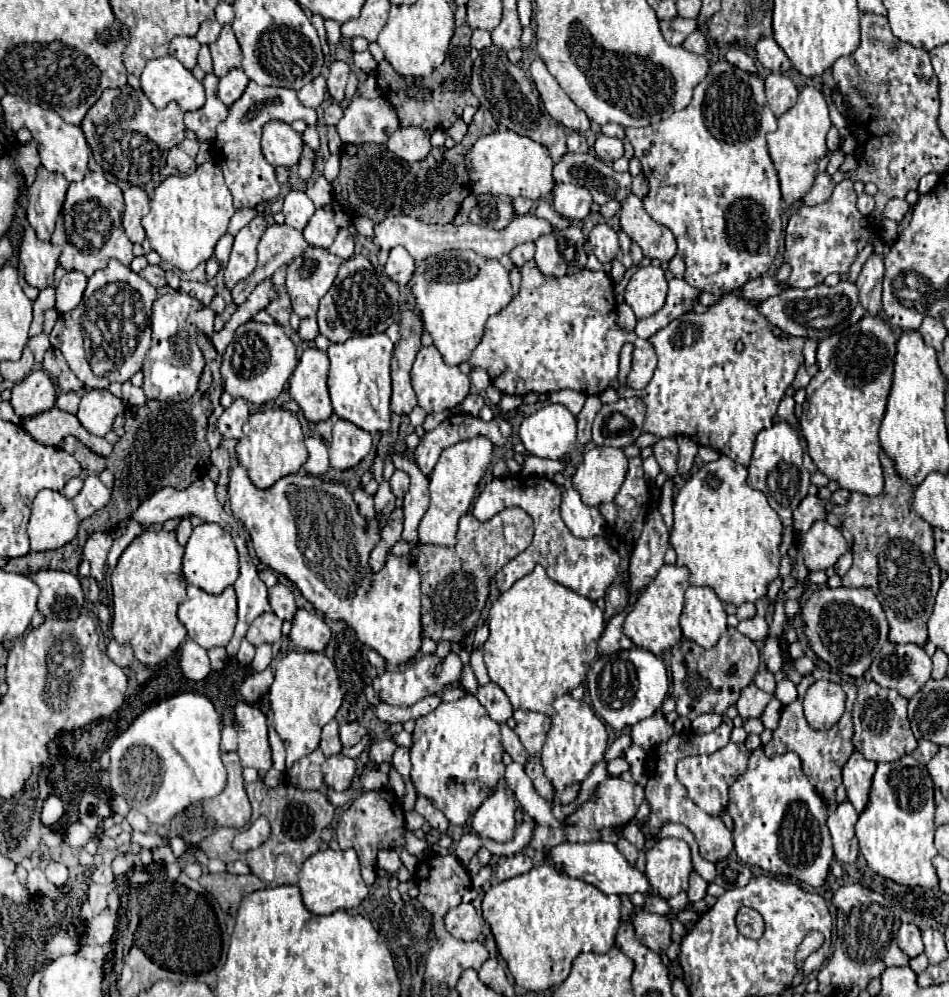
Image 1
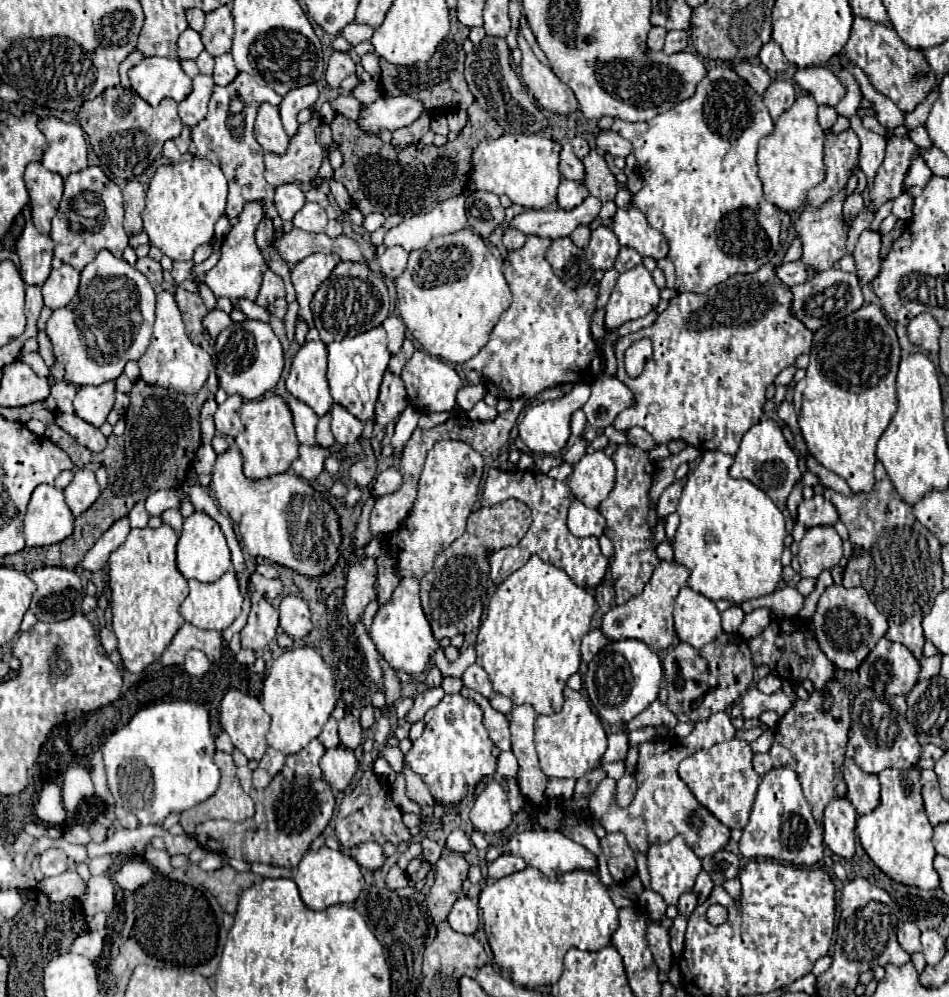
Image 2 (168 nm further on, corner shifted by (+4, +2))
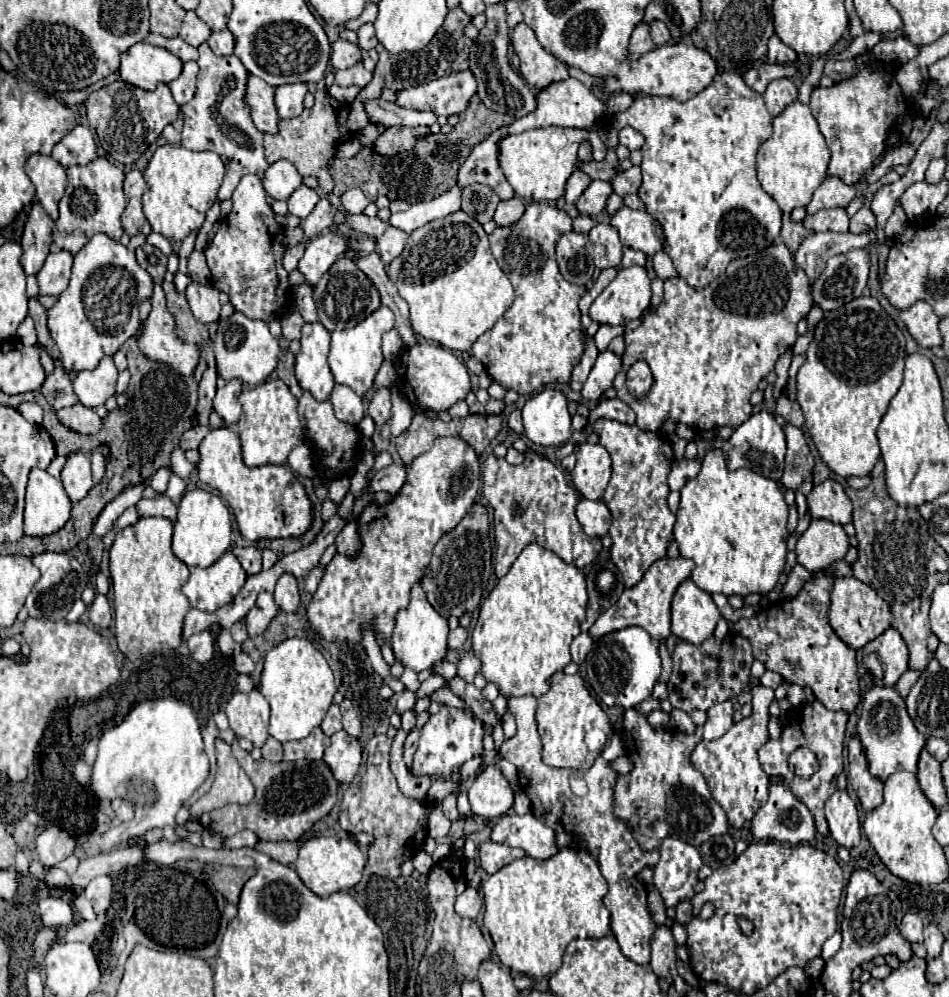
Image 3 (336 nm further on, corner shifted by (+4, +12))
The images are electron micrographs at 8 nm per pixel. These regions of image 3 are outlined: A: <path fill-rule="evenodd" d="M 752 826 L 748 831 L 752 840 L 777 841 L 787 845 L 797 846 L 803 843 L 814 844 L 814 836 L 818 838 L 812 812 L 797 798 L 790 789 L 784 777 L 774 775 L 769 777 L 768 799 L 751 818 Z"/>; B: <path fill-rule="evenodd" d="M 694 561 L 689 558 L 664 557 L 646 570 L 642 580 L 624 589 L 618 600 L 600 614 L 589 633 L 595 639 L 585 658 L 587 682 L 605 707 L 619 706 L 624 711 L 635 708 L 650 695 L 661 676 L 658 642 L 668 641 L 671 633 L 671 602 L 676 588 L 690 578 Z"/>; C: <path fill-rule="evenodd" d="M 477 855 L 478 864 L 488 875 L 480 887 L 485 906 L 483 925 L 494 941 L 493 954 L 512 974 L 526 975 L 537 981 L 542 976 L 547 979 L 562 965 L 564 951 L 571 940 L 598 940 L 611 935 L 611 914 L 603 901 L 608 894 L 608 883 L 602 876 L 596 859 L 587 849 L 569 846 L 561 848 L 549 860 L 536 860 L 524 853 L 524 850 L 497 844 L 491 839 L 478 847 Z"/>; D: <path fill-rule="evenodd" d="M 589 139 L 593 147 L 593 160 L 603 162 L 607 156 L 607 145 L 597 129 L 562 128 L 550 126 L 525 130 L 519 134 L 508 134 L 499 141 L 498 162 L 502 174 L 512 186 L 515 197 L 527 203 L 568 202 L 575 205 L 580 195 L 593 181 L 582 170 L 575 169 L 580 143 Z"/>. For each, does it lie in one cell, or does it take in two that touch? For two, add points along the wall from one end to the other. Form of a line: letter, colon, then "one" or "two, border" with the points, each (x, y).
A: one
B: two, border (595, 639), (610, 631), (630, 625), (637, 625), (657, 643)
C: two, border (526, 855), (513, 859), (488, 876)
D: two, border (574, 168), (564, 184), (562, 200)

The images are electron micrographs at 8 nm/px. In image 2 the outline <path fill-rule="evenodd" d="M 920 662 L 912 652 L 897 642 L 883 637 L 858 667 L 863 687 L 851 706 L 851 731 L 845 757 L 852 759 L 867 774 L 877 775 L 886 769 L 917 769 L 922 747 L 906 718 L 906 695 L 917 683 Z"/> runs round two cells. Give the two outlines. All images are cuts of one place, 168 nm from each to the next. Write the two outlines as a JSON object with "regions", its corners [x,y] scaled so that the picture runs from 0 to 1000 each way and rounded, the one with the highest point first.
{"regions":[[[[930,639],[910,660],[903,674],[906,679],[906,687],[919,691],[925,699],[928,699],[928,697],[950,697],[954,699],[966,685],[969,670],[969,664],[966,660],[963,660],[961,654],[955,648],[939,644],[937,640]]],[[[909,689],[897,708],[897,733],[890,759],[898,761],[914,776],[924,777],[934,771],[966,771],[972,749],[955,720],[955,699],[950,697],[925,699],[919,691]]]]}

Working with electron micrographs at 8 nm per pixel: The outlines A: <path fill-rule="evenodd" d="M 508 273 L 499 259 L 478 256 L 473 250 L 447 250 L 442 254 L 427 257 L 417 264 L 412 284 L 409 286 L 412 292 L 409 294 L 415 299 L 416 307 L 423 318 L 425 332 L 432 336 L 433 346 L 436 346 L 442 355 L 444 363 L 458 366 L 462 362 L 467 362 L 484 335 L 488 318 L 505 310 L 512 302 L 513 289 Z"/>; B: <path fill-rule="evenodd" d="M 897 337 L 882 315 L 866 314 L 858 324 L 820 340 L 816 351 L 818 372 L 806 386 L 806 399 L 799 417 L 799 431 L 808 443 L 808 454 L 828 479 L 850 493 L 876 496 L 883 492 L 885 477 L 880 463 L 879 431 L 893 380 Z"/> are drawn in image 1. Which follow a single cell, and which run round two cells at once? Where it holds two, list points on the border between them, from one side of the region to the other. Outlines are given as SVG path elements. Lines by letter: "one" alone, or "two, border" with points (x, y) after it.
A: one
B: one

